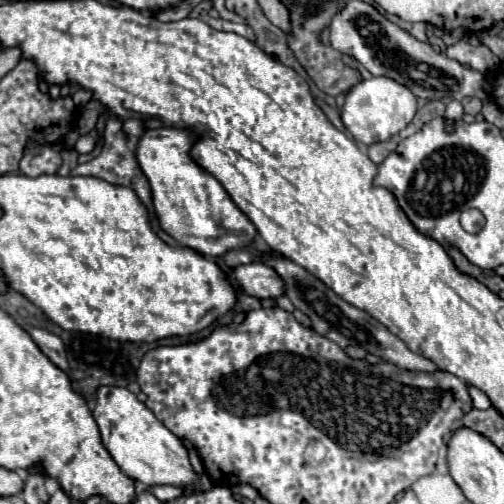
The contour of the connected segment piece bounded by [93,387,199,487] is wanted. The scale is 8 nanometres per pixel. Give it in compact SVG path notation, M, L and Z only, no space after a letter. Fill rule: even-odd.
M101 387L97 391L97 407L93 409L105 449L111 453L121 471L145 485L187 487L199 481L189 463L189 453L181 439L173 435L131 391L123 387Z

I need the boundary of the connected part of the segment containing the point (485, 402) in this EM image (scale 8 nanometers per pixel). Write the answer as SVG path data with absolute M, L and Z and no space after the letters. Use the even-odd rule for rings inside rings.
M467 386L467 388L475 408L487 409L491 406L491 402L485 393L473 386Z

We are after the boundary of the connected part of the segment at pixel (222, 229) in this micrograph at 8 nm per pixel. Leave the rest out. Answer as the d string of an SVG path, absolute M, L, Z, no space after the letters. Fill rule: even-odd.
M149 129L141 137L135 155L141 171L151 183L153 205L163 231L167 231L177 243L195 249L201 255L221 257L231 249L243 249L245 243L253 243L257 229L249 217L233 203L223 185L191 159L189 151L195 141L197 135L193 135L189 129Z

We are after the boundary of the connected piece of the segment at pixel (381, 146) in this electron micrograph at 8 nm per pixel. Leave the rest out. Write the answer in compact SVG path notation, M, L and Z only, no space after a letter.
M389 139L389 141L385 141L385 143L375 143L375 145L371 145L369 147L369 159L373 161L373 163L383 163L385 159L387 159L387 155L389 153L393 153L395 149L397 149L397 139Z

